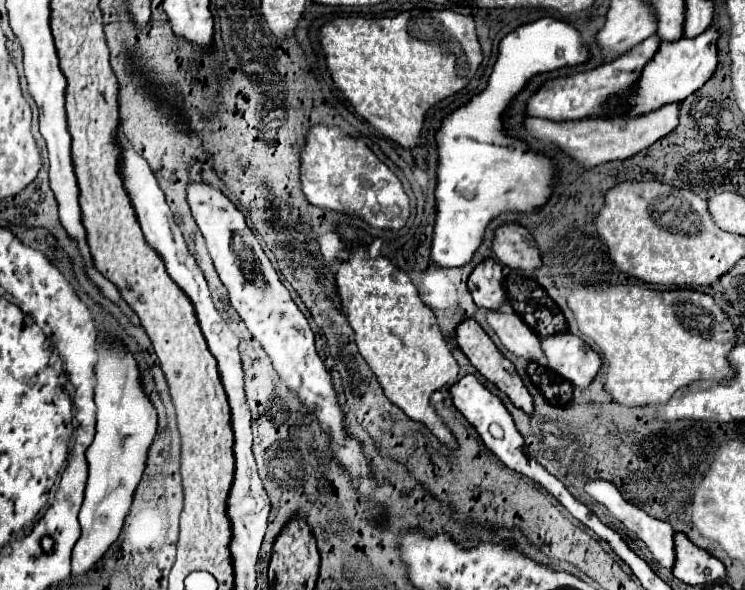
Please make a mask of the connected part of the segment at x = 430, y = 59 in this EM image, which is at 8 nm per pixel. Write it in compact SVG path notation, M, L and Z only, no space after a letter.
M412 10L394 18L336 18L322 26L320 44L334 84L344 92L354 110L386 138L404 148L416 148L420 144L426 112L444 98L464 90L482 62L474 20L454 10Z

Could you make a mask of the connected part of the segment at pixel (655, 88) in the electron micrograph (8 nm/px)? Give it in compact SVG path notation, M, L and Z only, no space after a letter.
M710 26L700 36L680 38L676 42L662 42L658 54L646 64L638 84L634 98L630 98L628 114L642 114L646 110L654 110L654 106L664 106L666 102L682 102L692 92L700 90L714 74L718 66L718 30Z

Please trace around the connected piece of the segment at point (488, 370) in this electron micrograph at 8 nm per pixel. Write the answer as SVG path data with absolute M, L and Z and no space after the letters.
M468 318L466 322L462 322L456 330L456 338L458 338L458 344L462 348L462 352L468 356L468 360L472 362L472 366L488 380L492 382L494 386L498 386L510 400L516 408L524 410L526 414L534 414L534 402L532 402L532 396L528 394L522 378L516 374L516 368L510 360L506 360L500 350L494 346L494 342L490 340L490 336L480 328L480 324L474 320L474 318Z

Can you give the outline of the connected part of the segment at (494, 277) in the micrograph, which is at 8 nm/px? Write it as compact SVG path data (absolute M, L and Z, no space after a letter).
M484 260L468 278L468 288L474 296L474 304L486 310L500 310L504 304L502 266L496 260Z

